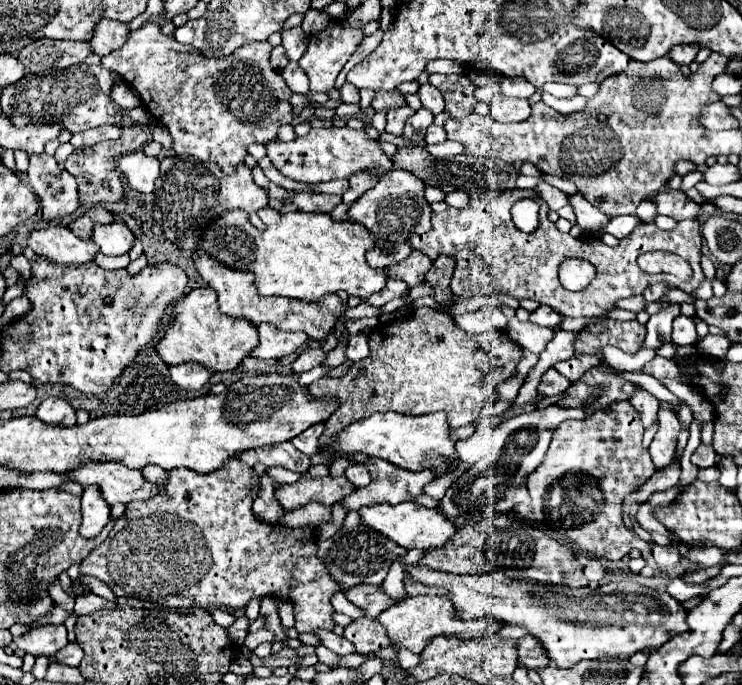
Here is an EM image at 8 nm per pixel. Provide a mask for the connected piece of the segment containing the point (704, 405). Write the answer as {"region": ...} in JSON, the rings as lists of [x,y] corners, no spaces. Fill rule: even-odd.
{"region":[[[664,379],[660,381],[664,387],[668,387],[674,395],[680,397],[680,401],[684,401],[690,409],[692,409],[692,417],[696,421],[700,421],[700,437],[704,445],[712,445],[712,437],[714,437],[714,425],[712,425],[712,405],[710,401],[696,391],[694,387],[678,381],[678,379]]]}

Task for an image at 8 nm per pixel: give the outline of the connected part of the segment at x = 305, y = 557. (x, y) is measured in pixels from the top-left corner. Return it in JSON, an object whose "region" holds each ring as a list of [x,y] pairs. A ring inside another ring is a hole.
{"region":[[[228,459],[220,471],[200,475],[180,467],[168,471],[168,479],[158,495],[146,501],[132,501],[124,515],[116,521],[104,543],[80,563],[80,575],[92,575],[104,581],[118,597],[138,597],[162,607],[216,607],[242,609],[252,597],[276,595],[292,601],[296,629],[314,631],[318,627],[332,629],[330,597],[342,589],[330,575],[324,563],[316,557],[312,527],[282,527],[262,523],[252,513],[252,501],[258,493],[258,479],[252,467],[238,459]]]}

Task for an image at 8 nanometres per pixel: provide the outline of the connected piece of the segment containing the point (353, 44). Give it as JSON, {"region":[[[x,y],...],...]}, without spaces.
{"region":[[[334,19],[332,25],[316,35],[310,35],[310,43],[302,59],[298,61],[300,67],[306,71],[310,79],[310,93],[328,93],[334,87],[336,75],[344,67],[344,63],[350,59],[350,55],[356,51],[360,41],[364,39],[362,29],[350,29],[344,25],[344,19]]]}

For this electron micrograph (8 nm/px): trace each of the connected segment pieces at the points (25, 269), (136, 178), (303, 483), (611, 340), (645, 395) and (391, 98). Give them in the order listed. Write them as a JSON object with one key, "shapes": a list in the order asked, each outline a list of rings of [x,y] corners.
{"shapes":[[[[22,253],[20,255],[14,255],[12,261],[10,261],[10,265],[22,275],[22,279],[28,279],[30,277],[30,263],[28,263],[28,259]]],[[[142,151],[122,155],[118,161],[118,167],[124,175],[124,183],[140,193],[152,193],[154,183],[160,175],[160,161],[154,157],[146,157]]],[[[302,475],[302,479],[298,479],[296,483],[278,485],[274,491],[274,497],[278,499],[284,511],[294,511],[310,501],[316,501],[322,505],[334,505],[352,491],[354,491],[352,483],[344,477]]],[[[604,319],[604,321],[600,321],[600,323],[588,325],[588,327],[584,327],[582,331],[578,331],[578,333],[576,333],[576,339],[574,339],[574,353],[576,353],[576,355],[600,355],[600,357],[604,359],[604,355],[602,355],[602,349],[604,349],[606,345],[614,345],[614,347],[618,347],[618,349],[626,351],[626,353],[636,353],[636,351],[640,351],[640,349],[644,347],[644,337],[646,337],[646,327],[644,327],[644,325],[640,325],[638,321]]],[[[636,391],[630,399],[630,403],[636,407],[636,411],[640,413],[640,419],[644,423],[644,429],[652,427],[658,421],[658,405],[660,401],[656,397],[652,397],[648,391]]],[[[394,89],[394,91],[376,91],[376,97],[372,101],[372,107],[376,111],[384,111],[384,113],[388,113],[390,109],[404,107],[404,105],[406,105],[406,101],[404,101],[404,97],[398,89]]]]}

